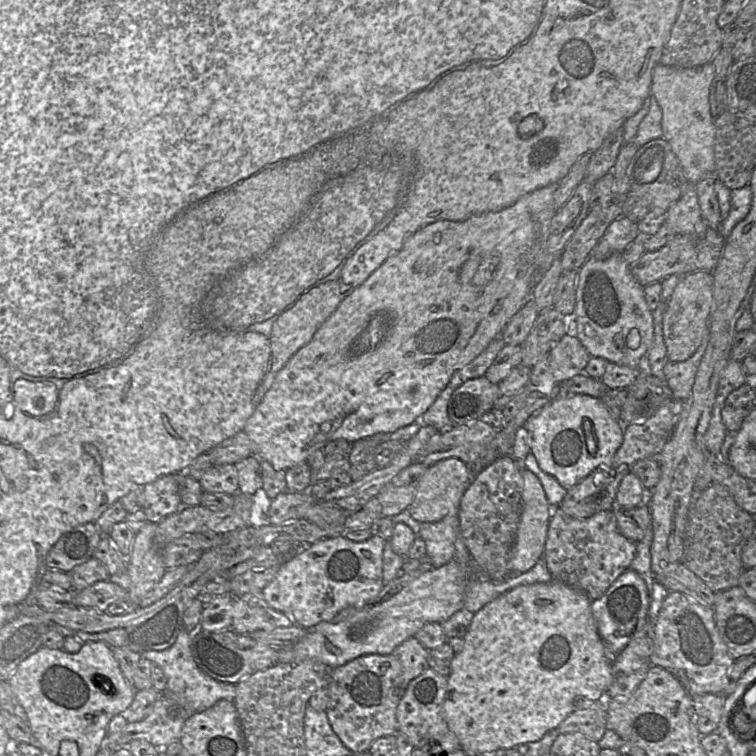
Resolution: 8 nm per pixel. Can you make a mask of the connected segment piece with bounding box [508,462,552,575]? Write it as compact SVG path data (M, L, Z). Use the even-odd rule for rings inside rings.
M519 462L519 466L521 469L519 472L522 477L523 491L516 537L508 559L509 575L516 575L528 571L542 557L552 512L552 506L548 503L538 478L530 470L526 469L521 462Z

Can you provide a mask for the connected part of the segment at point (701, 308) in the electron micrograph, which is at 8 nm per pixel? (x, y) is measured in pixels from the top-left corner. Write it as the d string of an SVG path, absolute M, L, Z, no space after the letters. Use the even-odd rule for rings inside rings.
M695 271L681 276L667 301L663 314L663 339L667 359L681 362L688 359L698 348L703 333L709 325L713 297L713 277L708 271Z

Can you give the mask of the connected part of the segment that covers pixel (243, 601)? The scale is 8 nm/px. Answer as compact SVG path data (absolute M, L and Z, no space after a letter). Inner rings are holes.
M262 591L234 597L231 629L237 634L250 634L257 630L272 631L292 625L288 616L267 604Z

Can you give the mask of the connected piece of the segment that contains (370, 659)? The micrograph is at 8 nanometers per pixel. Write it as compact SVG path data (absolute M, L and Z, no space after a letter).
M410 637L388 655L363 655L331 671L326 687L328 705L325 710L329 723L345 747L354 753L368 751L371 744L382 736L396 736L399 725L396 717L397 706L411 680L428 667L428 650L415 637Z

